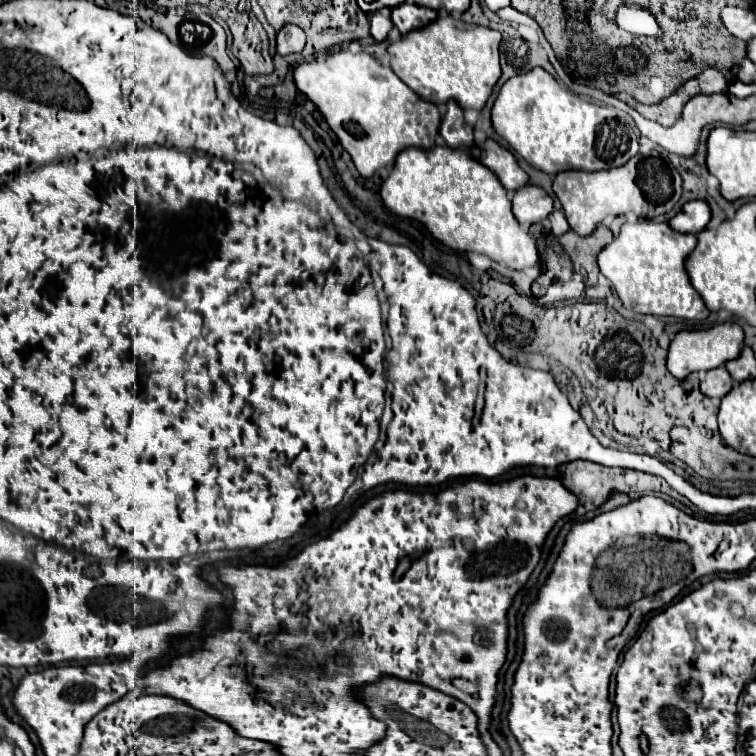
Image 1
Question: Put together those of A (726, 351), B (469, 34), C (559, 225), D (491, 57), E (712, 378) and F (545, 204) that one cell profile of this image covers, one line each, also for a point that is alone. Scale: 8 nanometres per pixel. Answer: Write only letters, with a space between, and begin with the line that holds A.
A
B D
C
E
F

